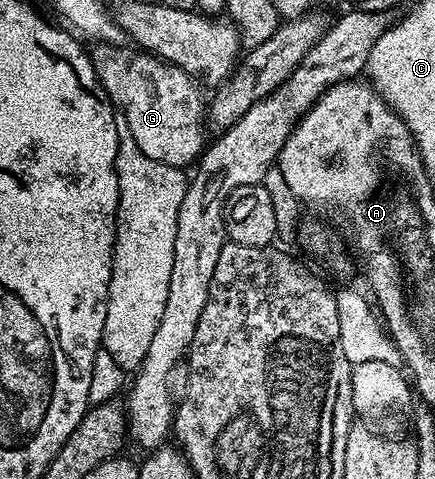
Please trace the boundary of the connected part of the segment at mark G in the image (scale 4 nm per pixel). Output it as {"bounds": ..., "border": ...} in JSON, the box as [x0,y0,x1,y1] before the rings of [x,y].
{"bounds":[90,44,206,167],"border":[[[104,44],[93,46],[96,47],[91,47],[90,57],[96,78],[113,107],[126,120],[134,144],[138,144],[150,160],[191,167],[206,149],[206,102],[200,99],[201,87],[192,75],[147,52],[119,54],[116,48]]]}

